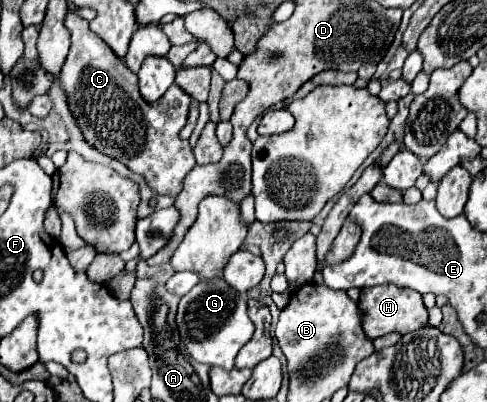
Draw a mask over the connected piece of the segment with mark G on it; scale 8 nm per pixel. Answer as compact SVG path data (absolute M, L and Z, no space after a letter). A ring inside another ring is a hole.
M223 278L199 282L199 286L181 298L177 310L177 328L183 344L197 362L219 366L223 370L233 368L237 352L251 340L251 334L255 330L253 322L247 316L247 296L227 286Z

